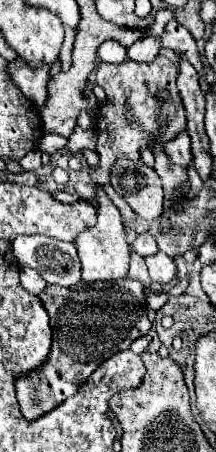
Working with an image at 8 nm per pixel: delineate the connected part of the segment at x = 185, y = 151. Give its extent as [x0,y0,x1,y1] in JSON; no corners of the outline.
[165,132,191,168]

